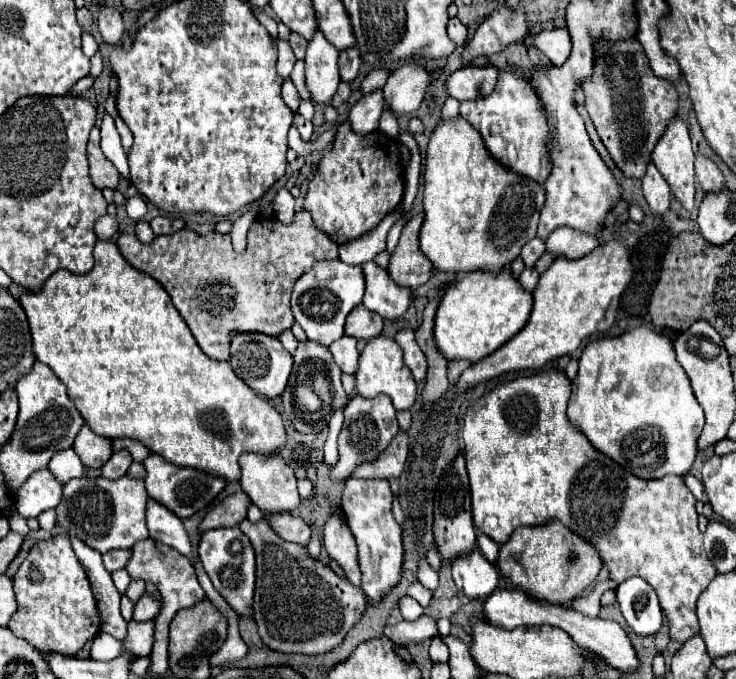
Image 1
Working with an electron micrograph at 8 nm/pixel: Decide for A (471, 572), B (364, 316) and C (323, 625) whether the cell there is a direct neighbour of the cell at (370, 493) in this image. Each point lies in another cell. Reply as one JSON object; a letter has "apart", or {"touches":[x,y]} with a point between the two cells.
{"A":"apart","B":"apart","C":{"touches":[364,592]}}

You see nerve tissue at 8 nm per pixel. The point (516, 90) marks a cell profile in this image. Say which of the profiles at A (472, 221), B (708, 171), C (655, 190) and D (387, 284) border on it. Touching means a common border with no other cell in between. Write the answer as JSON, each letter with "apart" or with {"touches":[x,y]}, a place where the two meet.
{"A":{"touches":[493,157]},"B":"apart","C":"apart","D":"apart"}

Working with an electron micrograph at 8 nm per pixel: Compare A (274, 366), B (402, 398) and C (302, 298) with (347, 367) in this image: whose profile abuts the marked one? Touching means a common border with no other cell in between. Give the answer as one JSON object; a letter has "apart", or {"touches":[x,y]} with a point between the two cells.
{"A":"apart","B":{"touches":[357,362]},"C":{"touches":[335,340]}}

